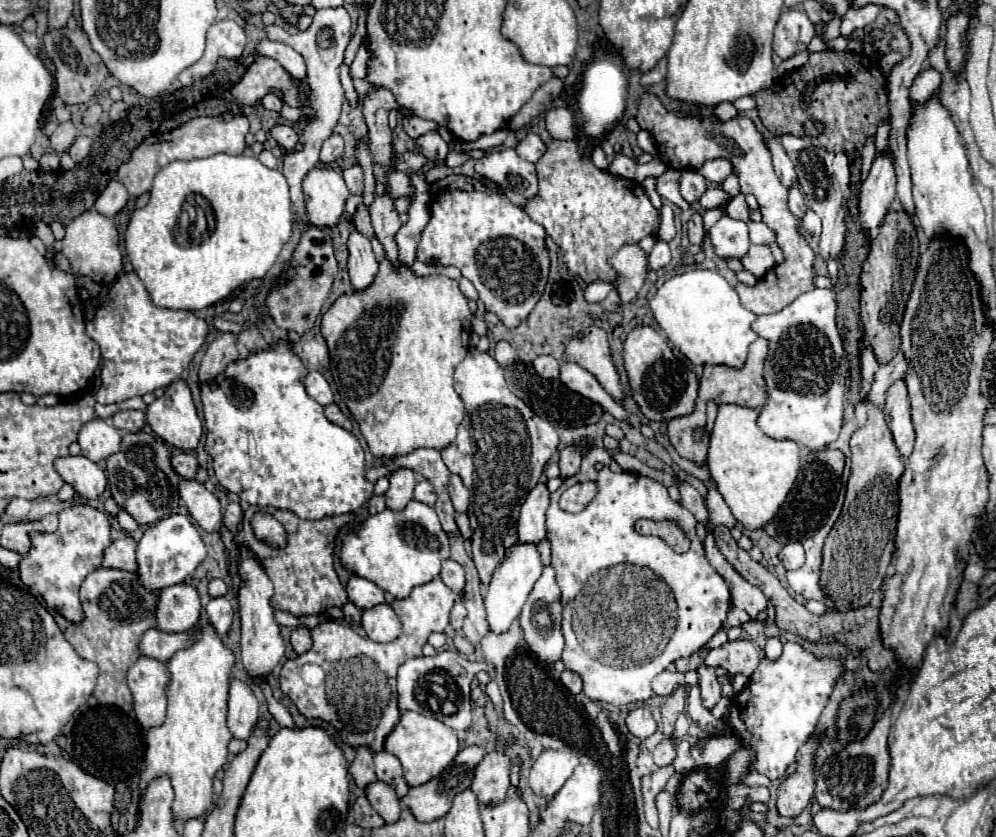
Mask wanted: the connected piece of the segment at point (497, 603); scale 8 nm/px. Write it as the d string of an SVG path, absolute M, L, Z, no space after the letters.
M517 543L515 547L507 549L505 559L501 561L501 565L495 569L493 579L487 587L487 595L485 595L485 609L487 609L487 623L489 629L493 633L505 633L511 623L519 617L523 603L527 601L527 595L531 593L535 581L541 577L543 565L541 565L541 557L537 551L537 545L521 545Z

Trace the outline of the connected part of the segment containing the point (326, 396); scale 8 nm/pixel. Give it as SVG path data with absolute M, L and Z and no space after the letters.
M307 371L307 375L305 375L303 383L305 383L307 393L309 393L309 395L319 403L319 405L323 405L323 407L325 407L325 405L333 403L331 387L329 387L327 379L325 379L319 371Z

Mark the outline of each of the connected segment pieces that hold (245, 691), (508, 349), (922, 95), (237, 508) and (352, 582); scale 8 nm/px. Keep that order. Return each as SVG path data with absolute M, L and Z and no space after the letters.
M231 681L227 727L235 739L247 739L259 721L259 703L247 683Z
M499 341L495 345L495 361L501 367L511 367L517 361L517 353L515 353L515 349L507 341Z
M933 67L921 69L909 89L911 111L913 111L915 103L923 103L923 101L929 101L931 95L939 95L939 87L941 87L941 73Z
M229 501L227 509L225 509L225 513L223 513L223 525L225 525L231 533L235 533L237 527L239 527L239 523L241 523L241 519L243 519L243 509L241 509L241 505L239 505L237 501Z
M351 575L347 585L347 595L349 599L359 607L359 609L369 609L377 603L383 603L385 597L383 597L383 589L379 589L375 583L363 579L363 577L357 577L357 575Z

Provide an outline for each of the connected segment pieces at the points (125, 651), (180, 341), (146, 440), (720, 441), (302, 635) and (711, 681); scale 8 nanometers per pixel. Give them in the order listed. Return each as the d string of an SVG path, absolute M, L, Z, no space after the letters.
M95 569L85 577L81 585L81 605L85 609L85 621L81 627L77 627L77 639L69 639L69 643L77 653L81 653L83 659L97 663L99 677L93 695L99 699L99 703L131 711L133 699L125 677L129 667L139 659L137 641L141 633L155 627L155 603L157 593L151 593L143 585L139 585L135 573L119 569Z
M121 273L115 281L115 285L109 291L109 303L95 313L95 319L87 325L87 335L99 345L101 357L105 361L103 369L111 369L111 379L105 379L105 385L95 395L97 403L109 405L109 403L121 403L125 399L153 393L159 387L171 385L189 365L191 357L205 345L207 341L207 323L195 317L191 311L173 311L173 309L161 309L157 307L139 275L133 273Z
M125 433L121 441L121 451L107 459L107 479L111 497L117 501L119 509L125 509L137 525L151 525L163 517L175 515L179 507L179 483L181 477L173 471L169 463L169 449L163 439L153 433Z
M731 403L719 405L715 427L711 431L711 445L709 445L709 457L707 457L709 473L715 479L725 503L729 505L735 519L741 525L745 525L749 531L759 529L773 519L773 515L785 501L787 493L791 491L797 479L797 471L799 471L799 445L789 439L767 437L759 429L757 417L759 417L759 409L747 409L743 405L731 405Z
M305 627L293 629L293 633L291 633L291 645L293 645L293 649L295 649L297 655L307 653L311 649L311 635L309 635L309 631Z
M699 667L699 687L701 687L701 701L705 709L711 709L721 699L721 683L717 681L713 667Z

